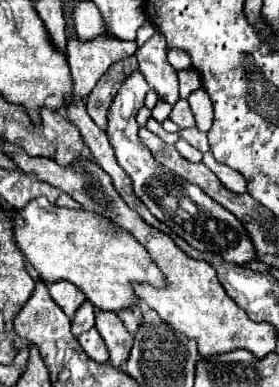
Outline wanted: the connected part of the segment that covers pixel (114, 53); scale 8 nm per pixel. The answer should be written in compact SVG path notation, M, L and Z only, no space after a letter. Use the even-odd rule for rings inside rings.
M76 36L68 38L68 64L74 80L74 94L88 98L100 76L118 60L136 52L136 42L126 42L114 36L98 36L88 42L80 42Z

